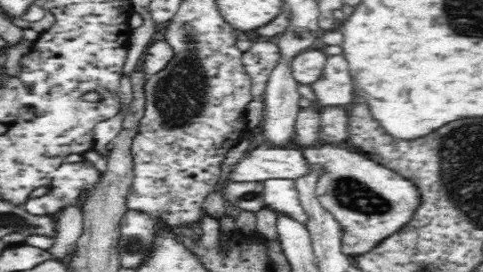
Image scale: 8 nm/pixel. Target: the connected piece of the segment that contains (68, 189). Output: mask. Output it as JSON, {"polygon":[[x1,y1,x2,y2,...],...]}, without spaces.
{"polygon":[[89,160,81,162,63,163,56,168,51,182,51,194,42,198,31,198,25,204,29,215,43,216,55,215,63,210,69,203,76,201,76,196,87,187,99,180,100,173]]}

